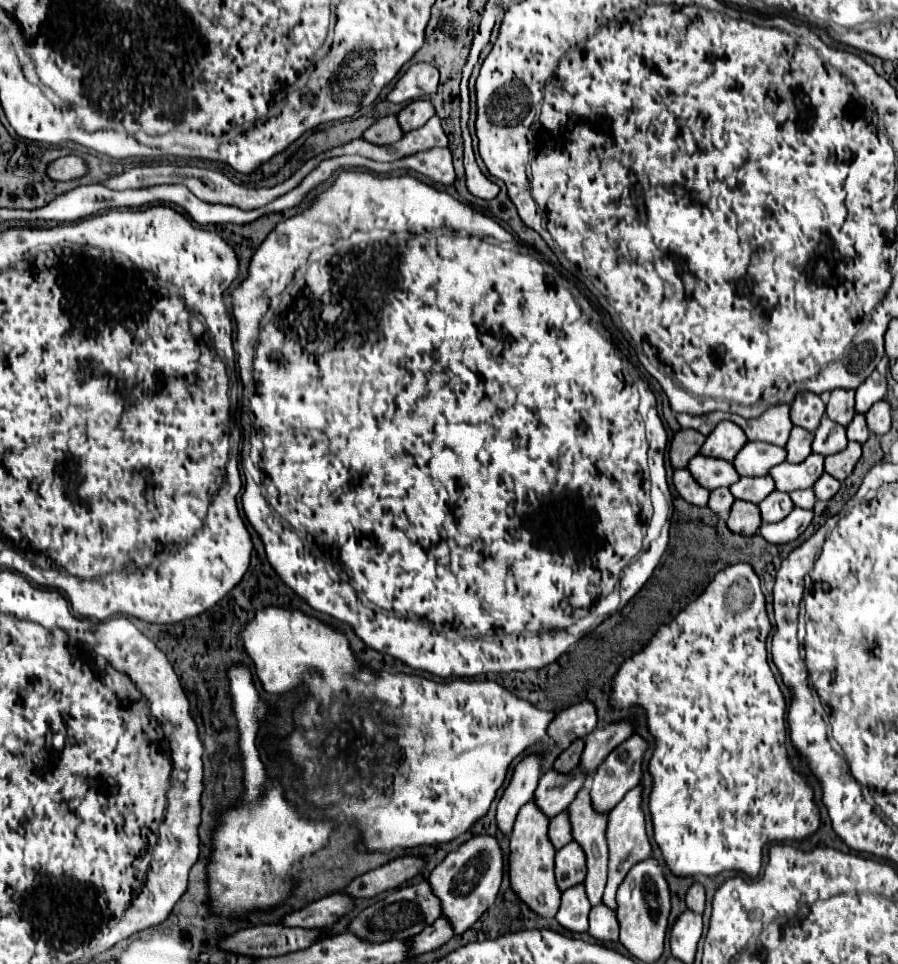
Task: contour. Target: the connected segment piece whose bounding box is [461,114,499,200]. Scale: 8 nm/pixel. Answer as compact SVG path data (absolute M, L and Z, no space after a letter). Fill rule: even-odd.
M461 114L461 134L463 134L463 144L465 144L465 178L467 178L467 190L481 198L481 200L493 200L499 194L499 186L495 186L487 176L481 174L473 150L471 150L471 136L467 130L467 124L463 124L463 114Z

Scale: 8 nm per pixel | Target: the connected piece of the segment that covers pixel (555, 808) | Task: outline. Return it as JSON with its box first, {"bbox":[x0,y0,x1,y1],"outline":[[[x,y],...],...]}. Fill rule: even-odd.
{"bbox":[533,768,587,818],"outline":[[[575,768],[567,778],[549,770],[539,778],[533,802],[547,818],[553,818],[573,802],[575,792],[581,790],[585,782],[587,780],[581,776],[581,768]]]}

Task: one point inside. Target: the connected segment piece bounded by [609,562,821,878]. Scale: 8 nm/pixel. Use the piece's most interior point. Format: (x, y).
(723, 786)

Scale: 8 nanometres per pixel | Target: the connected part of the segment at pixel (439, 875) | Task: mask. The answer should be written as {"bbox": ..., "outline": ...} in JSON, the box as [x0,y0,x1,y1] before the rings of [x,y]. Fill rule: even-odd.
{"bbox":[429,836,503,934],"outline":[[[473,836],[459,850],[447,854],[447,858],[429,874],[431,892],[439,898],[441,916],[445,916],[455,934],[463,934],[471,928],[479,916],[495,902],[503,878],[503,854],[493,836]]]}

